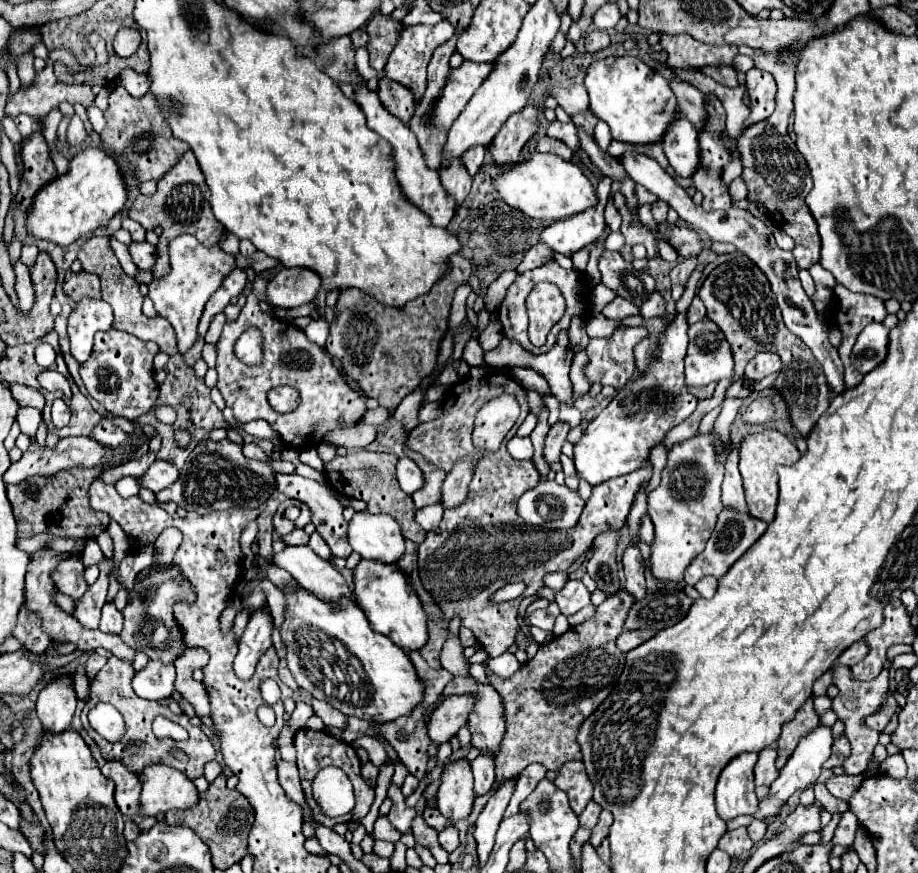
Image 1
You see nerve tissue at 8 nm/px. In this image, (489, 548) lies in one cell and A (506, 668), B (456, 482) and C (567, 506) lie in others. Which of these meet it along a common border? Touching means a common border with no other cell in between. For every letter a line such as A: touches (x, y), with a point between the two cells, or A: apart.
A: touches (499, 655)
B: touches (468, 491)
C: touches (547, 526)

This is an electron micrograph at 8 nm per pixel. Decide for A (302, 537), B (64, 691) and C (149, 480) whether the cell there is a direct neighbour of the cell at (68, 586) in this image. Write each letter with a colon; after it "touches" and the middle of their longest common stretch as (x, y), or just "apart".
A: apart
B: apart
C: apart

